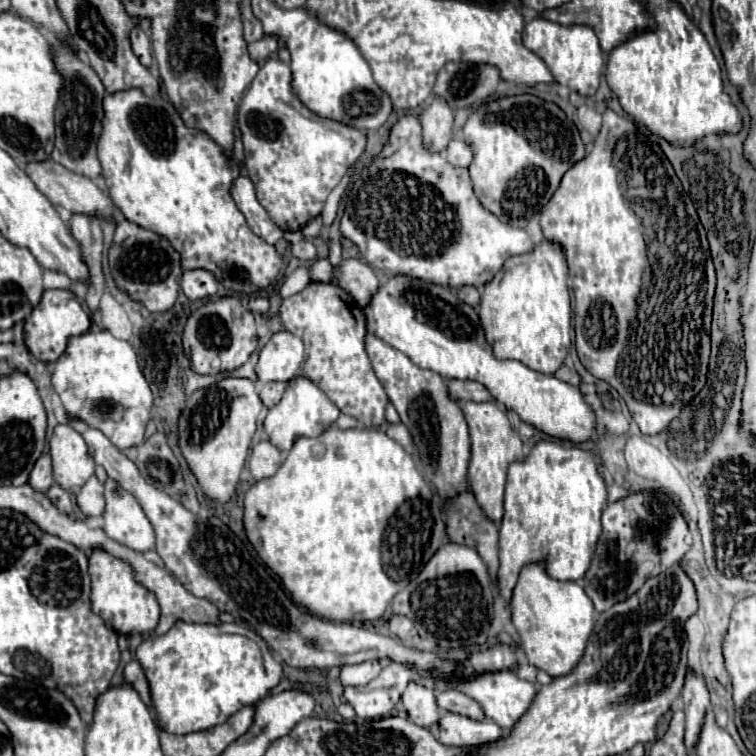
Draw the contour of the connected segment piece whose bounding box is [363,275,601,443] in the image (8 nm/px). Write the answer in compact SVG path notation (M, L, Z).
M395 275L383 283L363 307L367 331L405 353L415 365L435 371L445 379L469 379L485 385L491 397L507 411L515 411L523 423L571 443L583 443L599 431L597 417L579 387L543 375L521 361L497 361L483 337L479 317L473 307L461 303L449 287L429 281Z

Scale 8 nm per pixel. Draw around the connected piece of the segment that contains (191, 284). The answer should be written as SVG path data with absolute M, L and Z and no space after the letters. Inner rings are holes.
M195 269L195 271L185 271L183 279L181 279L181 289L185 293L187 299L197 301L197 299L205 299L217 293L217 281L209 271L203 269Z

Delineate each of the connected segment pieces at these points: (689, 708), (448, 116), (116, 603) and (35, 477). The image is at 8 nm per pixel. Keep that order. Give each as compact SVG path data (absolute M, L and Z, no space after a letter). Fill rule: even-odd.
M693 673L687 675L685 687L683 687L683 701L685 701L685 717L687 717L687 727L685 727L685 747L689 753L693 753L701 727L705 721L705 713L709 709L709 691L705 687L705 681L701 677L695 677Z
M433 97L431 105L421 113L423 145L431 153L443 153L453 139L453 111L441 97Z
M95 549L89 557L89 575L91 575L91 607L93 613L99 615L105 625L113 627L117 633L151 633L159 625L159 603L153 593L135 583L133 569L105 551Z
M41 455L31 471L31 477L29 477L29 485L35 489L35 491L41 491L45 493L51 485L55 483L53 479L53 471L51 471L51 455Z

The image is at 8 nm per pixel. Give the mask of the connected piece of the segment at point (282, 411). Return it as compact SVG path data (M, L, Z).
M293 377L293 381L287 383L281 401L269 409L265 419L265 433L269 441L277 445L277 449L289 451L297 437L319 437L327 427L337 421L339 413L341 411L333 405L333 401L329 401L327 393L313 385L313 381L309 381L307 377Z

